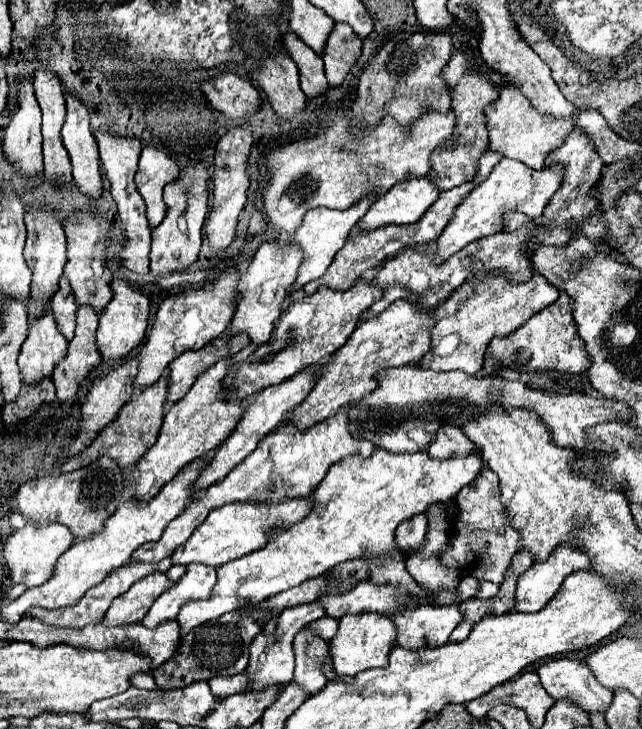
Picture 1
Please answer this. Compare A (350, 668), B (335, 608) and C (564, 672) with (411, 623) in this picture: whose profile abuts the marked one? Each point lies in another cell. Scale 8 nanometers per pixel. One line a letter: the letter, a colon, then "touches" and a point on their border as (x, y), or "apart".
A: touches (395, 629)
B: touches (398, 612)
C: apart

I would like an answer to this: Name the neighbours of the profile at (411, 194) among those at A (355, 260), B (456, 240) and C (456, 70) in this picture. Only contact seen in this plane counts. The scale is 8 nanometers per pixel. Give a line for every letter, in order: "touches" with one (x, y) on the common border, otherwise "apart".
A: touches (400, 224)
B: apart
C: touches (433, 183)

